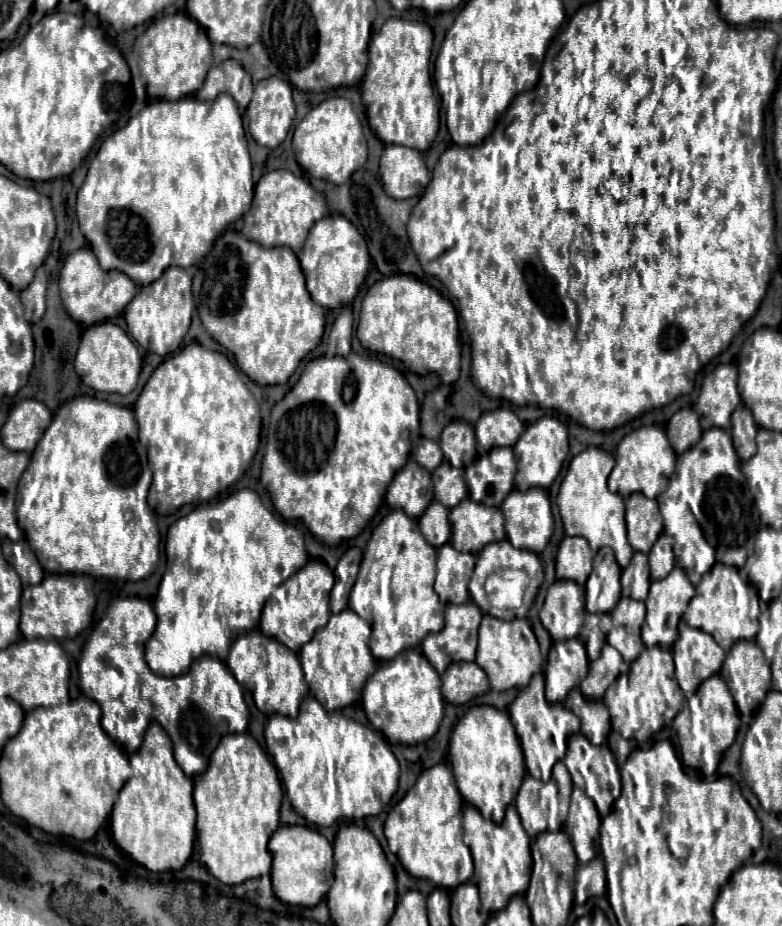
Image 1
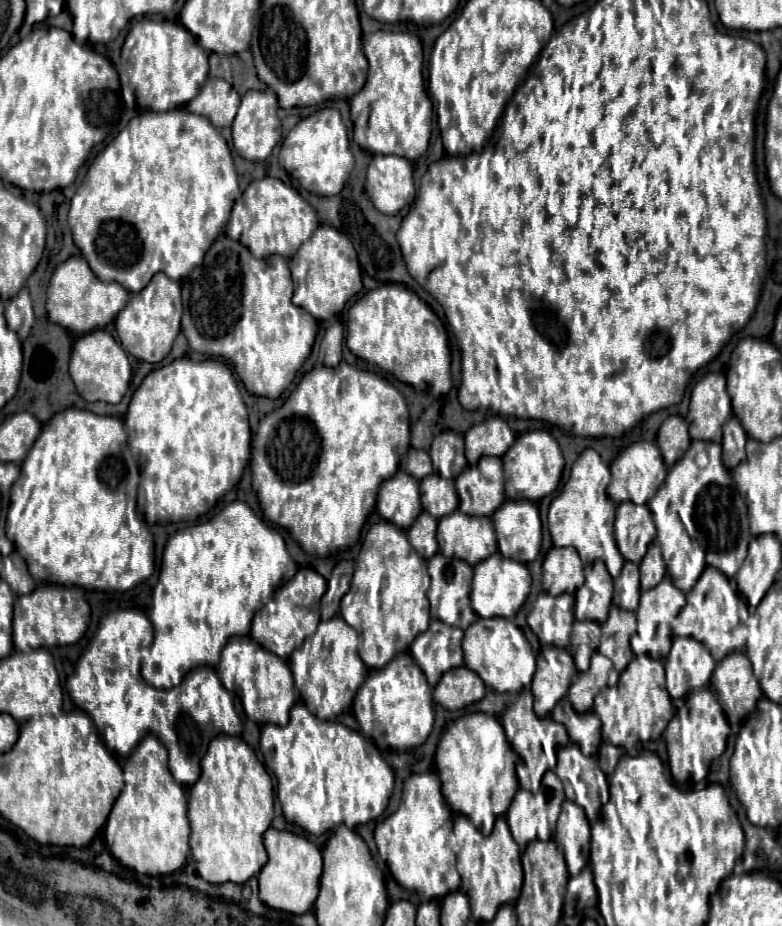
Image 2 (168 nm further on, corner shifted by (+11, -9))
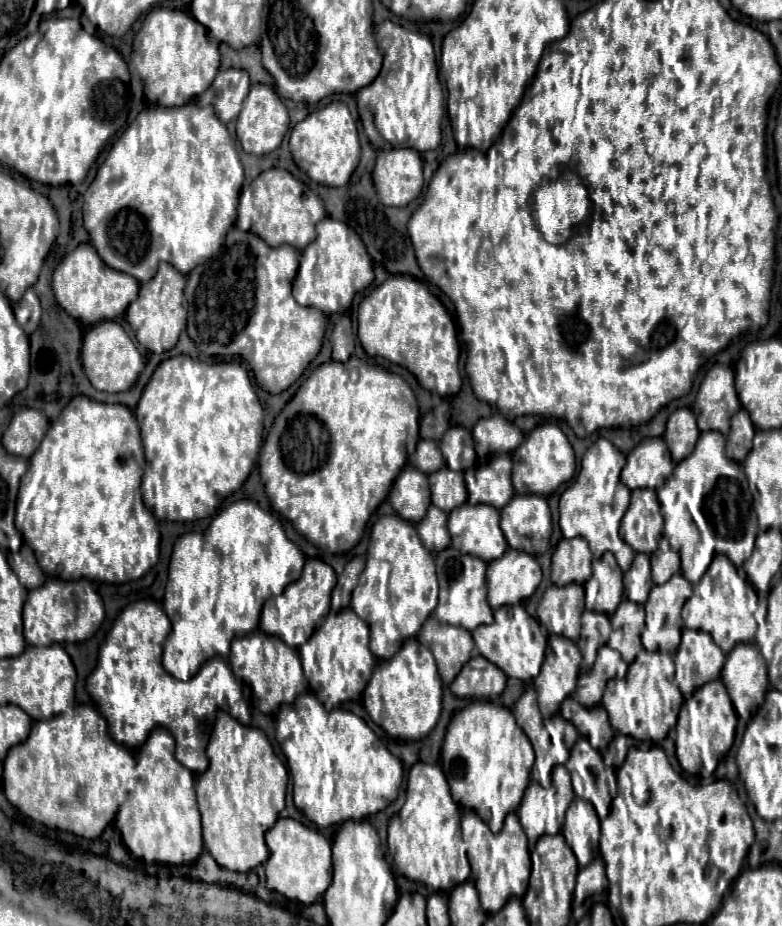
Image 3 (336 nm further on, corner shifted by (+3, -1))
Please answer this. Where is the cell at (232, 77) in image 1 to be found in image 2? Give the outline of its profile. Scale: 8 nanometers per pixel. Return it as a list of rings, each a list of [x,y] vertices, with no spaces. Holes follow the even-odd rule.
[[[208,78],[198,96],[188,104],[188,110],[206,116],[220,130],[232,124],[238,106],[240,106],[240,96],[226,80]]]

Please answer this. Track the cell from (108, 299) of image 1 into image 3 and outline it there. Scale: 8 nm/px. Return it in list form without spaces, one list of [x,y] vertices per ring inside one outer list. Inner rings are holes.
[[[80,244],[76,250],[72,250],[54,270],[52,276],[52,290],[56,296],[56,302],[78,322],[92,326],[102,320],[114,320],[124,314],[128,304],[136,300],[138,296],[138,280],[108,268],[92,244]]]

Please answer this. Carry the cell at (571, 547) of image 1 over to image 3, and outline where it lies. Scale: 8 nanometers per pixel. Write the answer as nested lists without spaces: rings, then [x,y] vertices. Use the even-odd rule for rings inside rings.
[[[582,537],[572,539],[562,539],[558,542],[551,561],[551,580],[556,586],[566,586],[566,584],[584,584],[588,576],[592,574],[590,570],[592,564],[592,552],[588,548],[588,542]]]

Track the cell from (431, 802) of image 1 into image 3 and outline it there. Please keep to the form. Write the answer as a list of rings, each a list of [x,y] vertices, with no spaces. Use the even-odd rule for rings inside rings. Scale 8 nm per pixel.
[[[416,762],[408,774],[406,802],[402,810],[394,814],[388,822],[388,850],[390,850],[389,854],[392,854],[392,861],[397,872],[408,880],[422,882],[440,892],[450,892],[458,884],[466,882],[470,876],[470,864],[466,848],[462,847],[460,819],[460,807],[452,800],[448,792],[448,782],[444,780],[444,772],[440,772],[438,766]]]

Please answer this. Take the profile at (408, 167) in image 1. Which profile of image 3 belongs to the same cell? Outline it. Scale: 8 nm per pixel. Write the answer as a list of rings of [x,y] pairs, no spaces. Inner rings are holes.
[[[414,148],[382,150],[372,176],[382,204],[408,206],[424,186],[422,158]]]

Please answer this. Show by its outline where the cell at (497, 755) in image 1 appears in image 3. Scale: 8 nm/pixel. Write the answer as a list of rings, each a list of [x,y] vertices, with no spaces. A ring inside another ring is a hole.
[[[474,702],[456,712],[450,720],[440,764],[450,784],[452,798],[460,806],[472,808],[492,832],[498,832],[504,816],[516,812],[520,806],[522,794],[530,782],[534,750],[508,708],[492,702]]]

